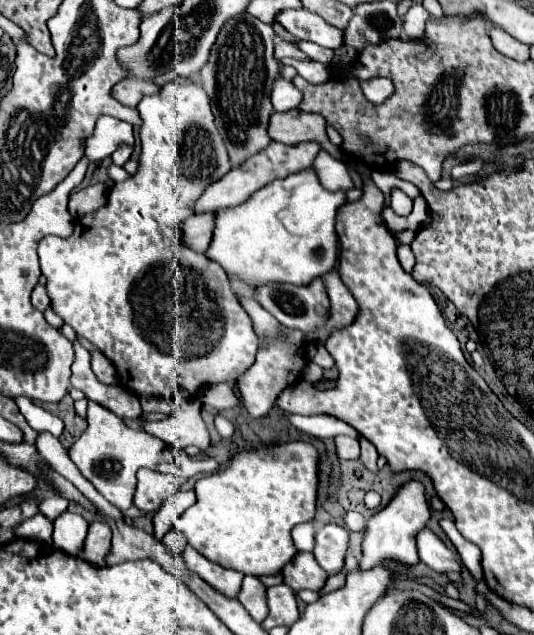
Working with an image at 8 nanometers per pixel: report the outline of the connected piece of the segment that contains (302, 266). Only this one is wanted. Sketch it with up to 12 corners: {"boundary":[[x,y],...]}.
{"boundary":[[313,169],[215,213],[207,259],[249,289],[337,265]]}

